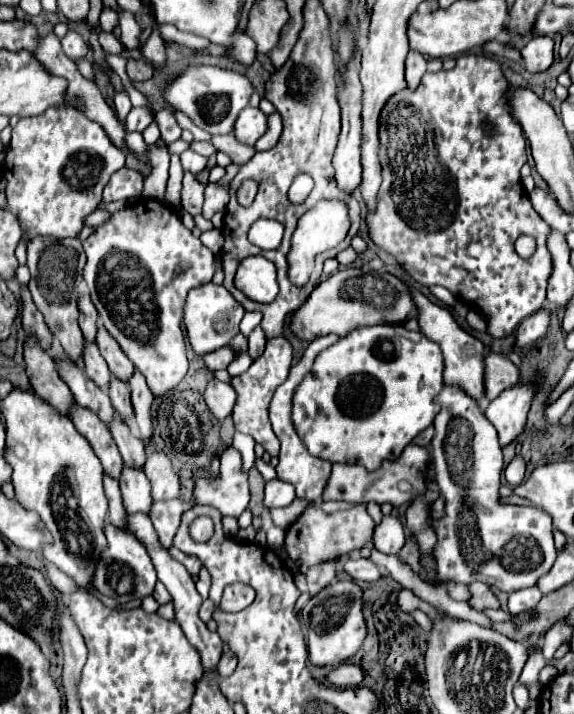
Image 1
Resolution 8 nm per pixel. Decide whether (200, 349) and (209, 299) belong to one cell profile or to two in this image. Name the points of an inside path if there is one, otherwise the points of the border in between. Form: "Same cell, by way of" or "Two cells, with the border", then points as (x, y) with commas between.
Same cell, by way of (199, 324)

